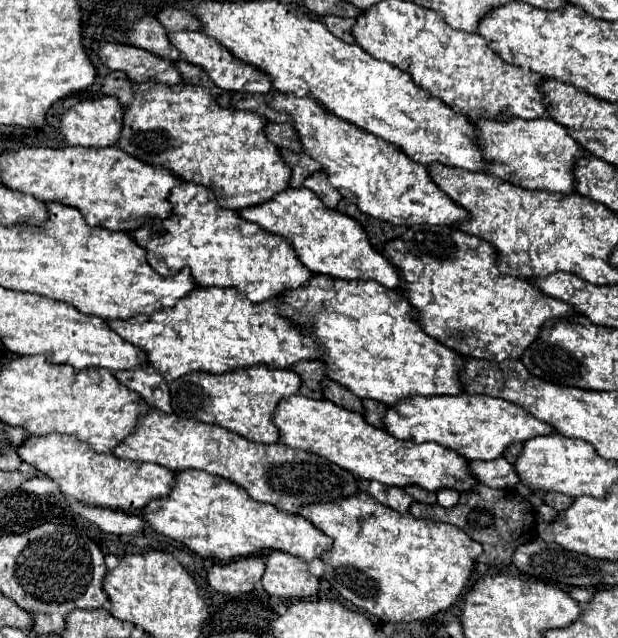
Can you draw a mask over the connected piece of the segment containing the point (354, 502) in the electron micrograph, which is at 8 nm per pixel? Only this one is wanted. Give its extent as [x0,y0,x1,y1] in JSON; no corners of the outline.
[299,492,483,622]

